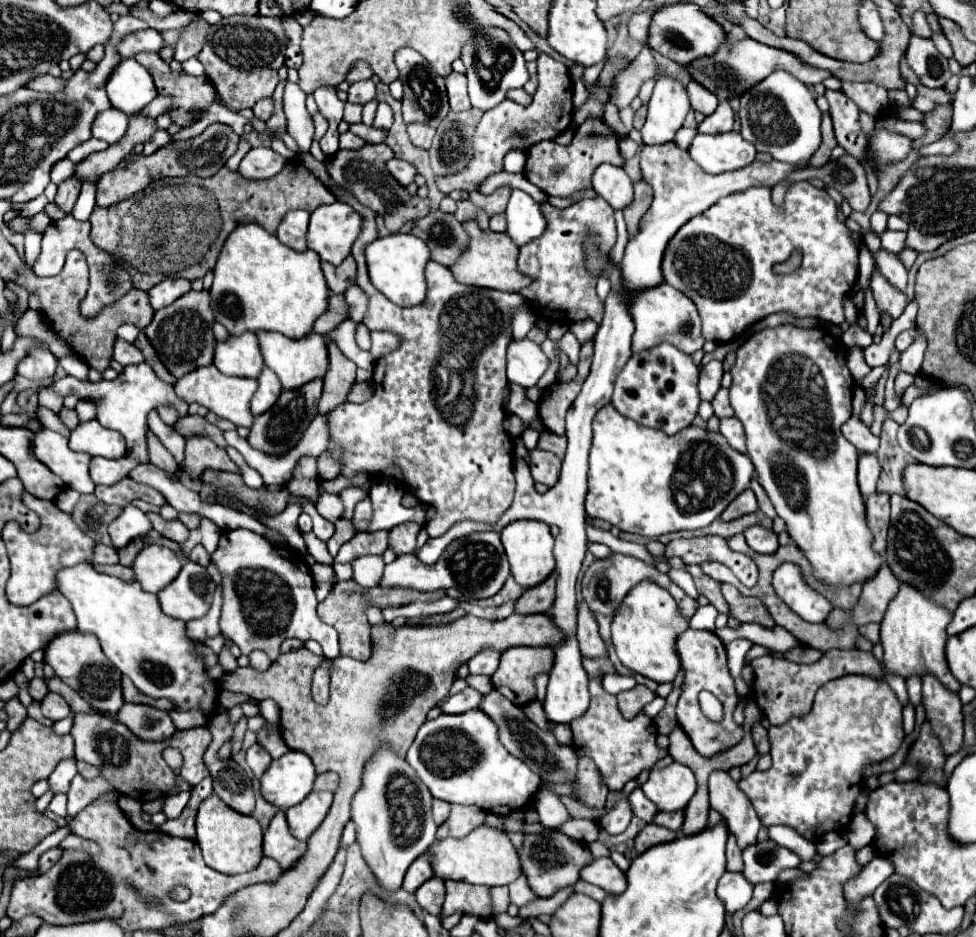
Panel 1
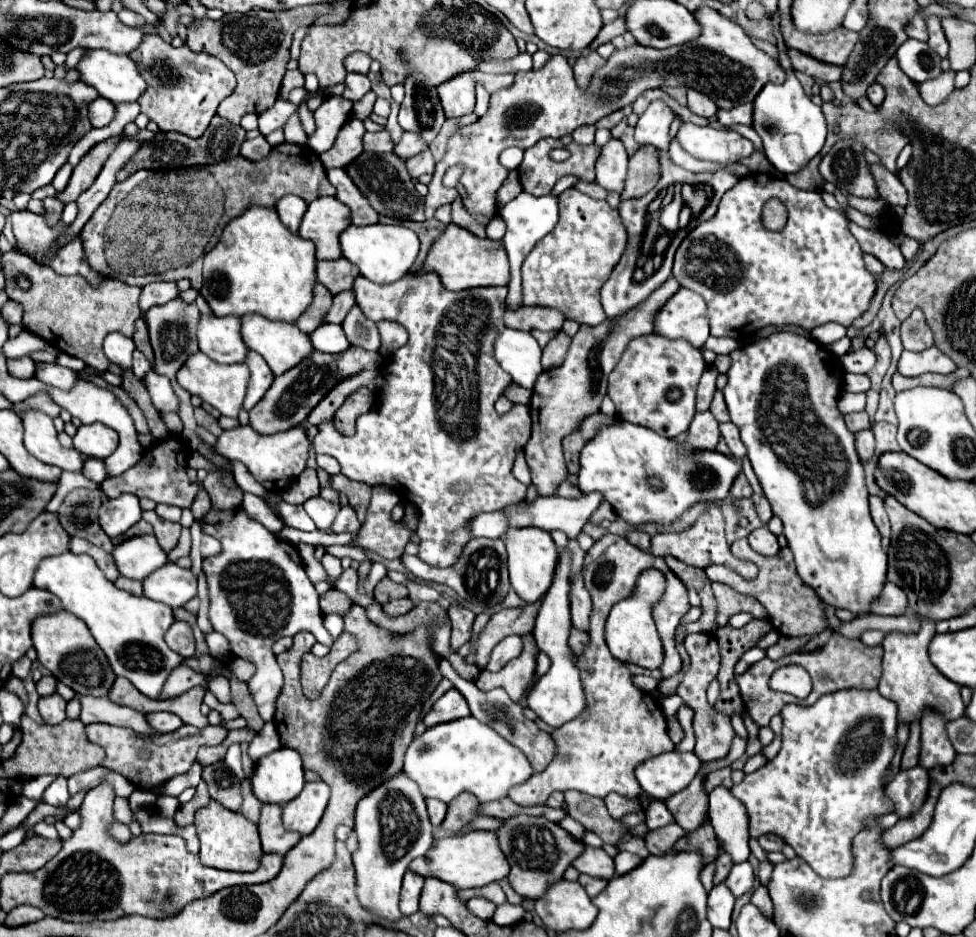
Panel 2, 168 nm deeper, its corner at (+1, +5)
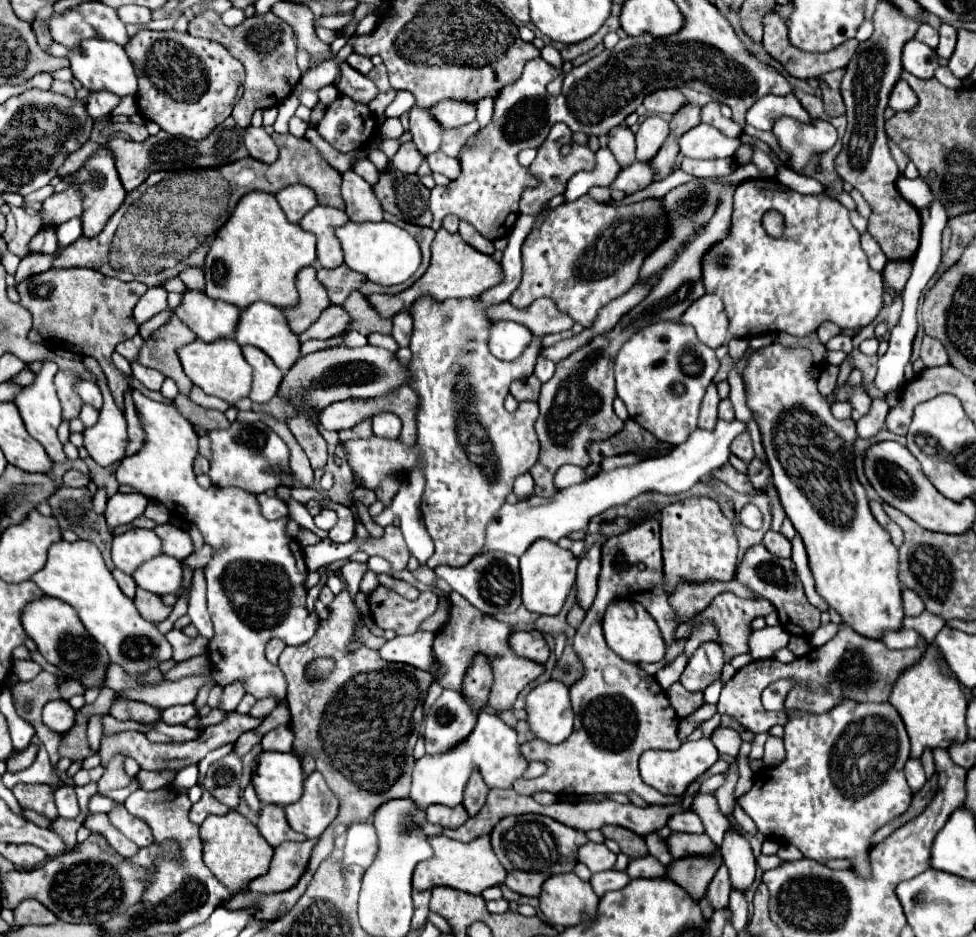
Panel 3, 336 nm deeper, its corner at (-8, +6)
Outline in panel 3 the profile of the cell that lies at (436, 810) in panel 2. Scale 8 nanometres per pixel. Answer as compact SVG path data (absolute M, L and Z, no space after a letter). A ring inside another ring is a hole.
M428 806L426 808L426 820L430 824L440 824L444 828L460 828L466 820L468 820L468 812L464 806L456 806L456 808L448 808L448 806Z

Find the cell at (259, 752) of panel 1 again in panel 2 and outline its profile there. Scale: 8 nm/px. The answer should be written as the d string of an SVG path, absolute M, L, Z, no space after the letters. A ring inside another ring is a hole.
M265 723L265 727L249 743L249 757L253 761L259 761L261 757L277 751L279 747L281 747L281 741L279 741L275 725L273 723Z

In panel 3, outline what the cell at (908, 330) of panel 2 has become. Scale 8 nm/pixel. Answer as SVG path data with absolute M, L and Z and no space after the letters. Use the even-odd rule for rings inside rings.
M924 336L924 340L922 340L922 354L920 354L920 358L922 358L922 362L928 368L948 364L948 354L946 354L944 346L940 344L940 340L930 338L930 336Z

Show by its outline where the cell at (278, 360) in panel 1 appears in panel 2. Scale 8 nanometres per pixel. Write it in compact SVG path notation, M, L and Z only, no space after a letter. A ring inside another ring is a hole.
M245 315L241 317L241 323L243 341L251 351L257 351L267 361L273 375L287 373L287 369L293 369L299 365L299 361L303 361L303 357L309 357L315 351L309 341L309 333L303 333L297 325L289 325L285 321L267 321L263 315Z

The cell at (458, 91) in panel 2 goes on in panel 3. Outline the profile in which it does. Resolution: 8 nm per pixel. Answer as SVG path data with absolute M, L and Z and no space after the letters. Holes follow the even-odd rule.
M444 100L430 108L432 116L436 116L436 122L442 124L444 130L458 128L476 118L476 106L474 104L460 104L454 100Z

